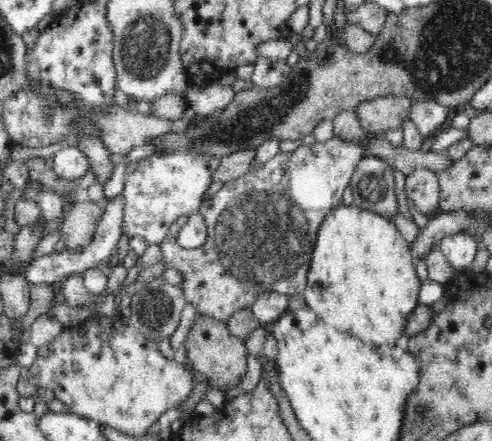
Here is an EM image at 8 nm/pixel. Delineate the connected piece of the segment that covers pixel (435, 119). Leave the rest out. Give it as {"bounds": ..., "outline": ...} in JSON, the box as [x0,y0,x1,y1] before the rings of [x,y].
{"bounds":[409,101,453,136],"outline":[[[412,101],[409,118],[419,129],[421,136],[429,135],[448,127],[453,109],[435,101]]]}

